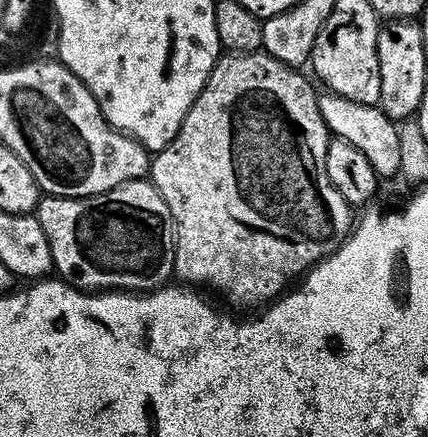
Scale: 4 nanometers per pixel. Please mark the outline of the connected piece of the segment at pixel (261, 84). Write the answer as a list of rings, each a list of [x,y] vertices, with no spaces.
[[[262,49],[240,54],[220,53],[219,59],[215,61],[213,72],[209,72],[209,80],[205,84],[205,88],[201,88],[197,100],[193,100],[193,108],[189,108],[177,136],[173,136],[170,144],[150,159],[149,180],[155,185],[157,192],[161,192],[161,200],[165,200],[167,212],[171,216],[171,225],[175,228],[174,277],[180,283],[190,284],[195,288],[208,286],[209,289],[216,290],[221,297],[228,298],[235,306],[259,308],[264,304],[274,302],[296,279],[306,274],[318,262],[328,258],[351,233],[353,206],[344,200],[341,192],[330,183],[329,175],[326,172],[329,131],[327,125],[323,123],[323,117],[319,111],[317,90],[311,87],[312,79],[308,78],[303,75],[303,72],[284,65],[283,62],[269,56]]]

